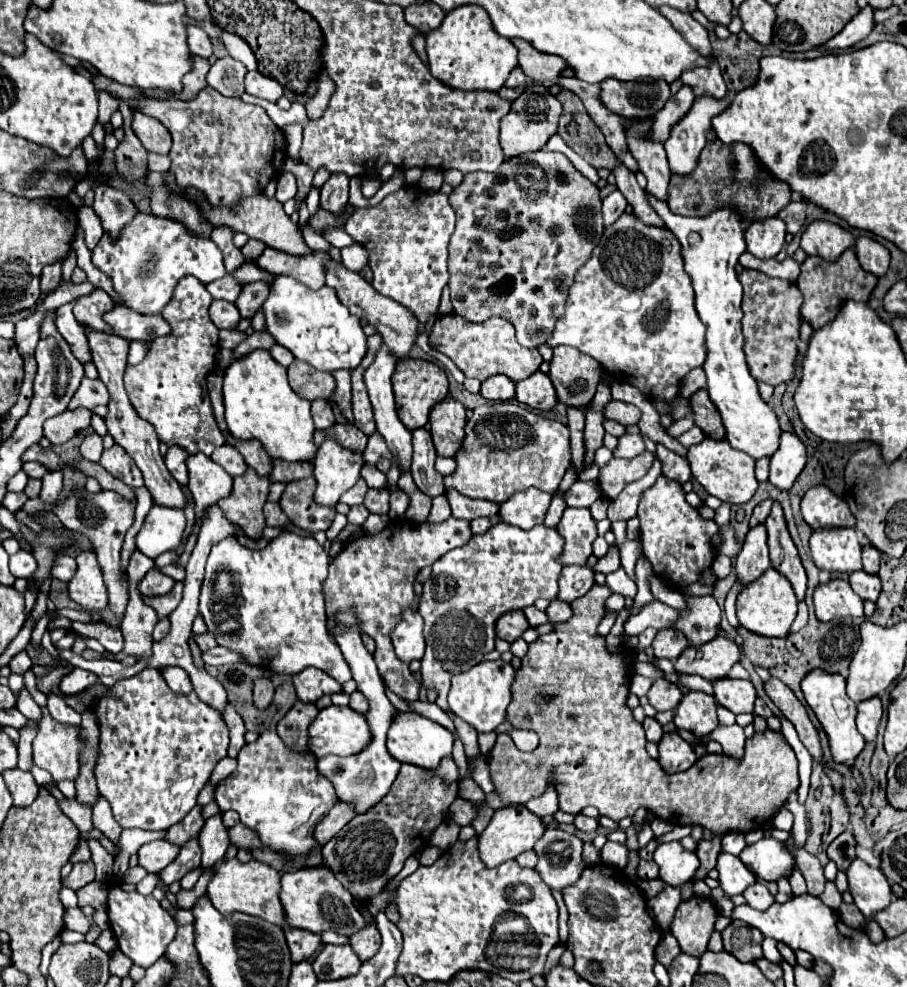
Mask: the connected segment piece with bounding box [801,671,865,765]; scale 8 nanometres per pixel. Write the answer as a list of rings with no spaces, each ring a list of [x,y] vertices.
[[[811,671],[803,679],[801,689],[803,689],[807,705],[813,709],[813,713],[817,715],[823,731],[827,733],[833,761],[851,765],[849,761],[855,761],[857,755],[863,751],[865,739],[859,735],[859,731],[855,727],[857,711],[855,711],[855,703],[845,693],[845,679],[841,675],[825,675],[825,671]]]

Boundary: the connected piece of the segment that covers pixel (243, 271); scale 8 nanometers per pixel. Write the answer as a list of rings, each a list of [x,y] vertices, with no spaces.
[[[245,263],[243,267],[239,267],[239,271],[237,271],[237,273],[233,273],[233,277],[241,279],[241,283],[263,281],[263,283],[271,285],[271,283],[275,281],[275,275],[271,275],[271,273],[263,271],[263,269],[259,269],[259,267],[257,267],[257,265],[253,265],[253,263]]]

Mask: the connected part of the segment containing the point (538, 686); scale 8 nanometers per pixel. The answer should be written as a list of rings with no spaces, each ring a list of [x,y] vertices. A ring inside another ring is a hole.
[[[593,585],[587,595],[571,603],[573,619],[569,619],[569,623],[555,625],[555,633],[541,635],[529,645],[529,653],[523,657],[523,665],[517,669],[517,679],[513,681],[513,699],[507,709],[507,721],[515,727],[535,731],[539,735],[539,747],[531,753],[523,753],[515,749],[509,735],[497,735],[497,743],[487,755],[497,793],[507,805],[521,805],[533,797],[541,797],[553,781],[559,795],[559,809],[573,815],[581,813],[587,805],[593,805],[601,815],[621,821],[627,815],[633,817],[639,807],[645,807],[673,825],[701,825],[717,835],[725,835],[727,831],[747,833],[751,829],[759,829],[767,819],[775,817],[775,813],[785,805],[789,793],[799,787],[797,757],[791,745],[779,733],[767,729],[767,733],[755,733],[755,737],[747,741],[745,757],[739,761],[727,755],[707,753],[689,771],[677,775],[661,771],[659,763],[645,751],[647,741],[643,727],[635,723],[631,709],[625,707],[629,695],[627,667],[633,663],[631,655],[625,647],[619,647],[619,651],[611,655],[605,649],[605,637],[595,633],[605,611],[603,603],[609,595],[611,591],[607,585]]]

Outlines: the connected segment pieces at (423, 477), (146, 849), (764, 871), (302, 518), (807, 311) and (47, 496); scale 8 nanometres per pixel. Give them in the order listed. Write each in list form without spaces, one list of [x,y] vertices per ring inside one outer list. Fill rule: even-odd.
[[[425,429],[413,431],[413,481],[429,497],[439,497],[445,493],[443,475],[435,469],[435,447],[431,435]]]
[[[161,839],[161,841],[151,841],[141,845],[139,849],[139,865],[149,871],[149,873],[159,873],[165,869],[175,857],[179,855],[179,847]]]
[[[763,837],[761,841],[747,845],[739,859],[747,869],[755,873],[757,879],[763,881],[779,881],[783,877],[791,877],[795,869],[793,855],[781,841],[775,841],[773,837]]]
[[[309,479],[293,481],[287,485],[281,501],[281,509],[291,517],[291,521],[305,531],[323,531],[321,525],[313,519],[311,525],[311,507],[309,507]]]
[[[851,249],[845,251],[845,255],[841,255],[841,259],[837,263],[825,263],[823,259],[807,257],[805,263],[801,265],[801,275],[797,279],[797,287],[801,289],[801,293],[805,297],[805,303],[801,307],[801,315],[813,329],[821,329],[823,325],[827,325],[835,319],[837,309],[847,299],[867,303],[875,285],[877,285],[877,277],[869,275],[867,271],[861,269],[855,253]]]
[[[49,471],[45,477],[43,477],[43,489],[41,489],[41,499],[45,503],[55,503],[61,495],[61,489],[63,489],[63,475],[61,471]]]

